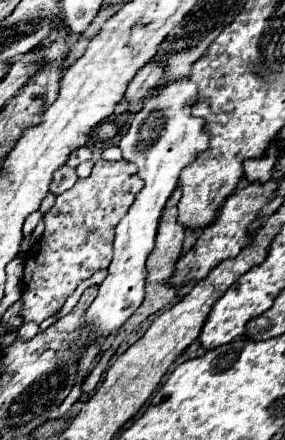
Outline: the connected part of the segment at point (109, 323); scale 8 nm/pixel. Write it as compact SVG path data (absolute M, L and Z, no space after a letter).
M188 78L166 82L154 96L150 96L142 104L142 110L134 116L128 132L122 136L118 144L122 148L124 160L138 166L138 174L146 184L136 194L134 204L130 206L126 218L122 218L116 228L114 260L108 268L108 278L100 284L98 296L88 308L86 320L92 324L90 336L84 348L76 346L76 350L72 350L72 354L76 356L80 356L94 340L116 332L144 302L144 278L146 278L144 262L154 246L164 204L178 184L180 170L190 162L194 162L194 158L200 152L204 152L210 142L210 136L204 130L206 122L202 118L192 116L192 106L198 102L196 98L198 98L198 88Z

